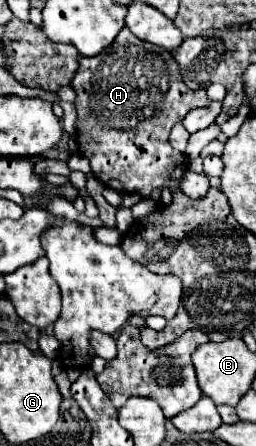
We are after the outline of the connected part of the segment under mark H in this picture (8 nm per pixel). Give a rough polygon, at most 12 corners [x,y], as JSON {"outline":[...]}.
{"outline":[[125,27],[79,57],[77,145],[119,193],[179,191],[209,103]]}

